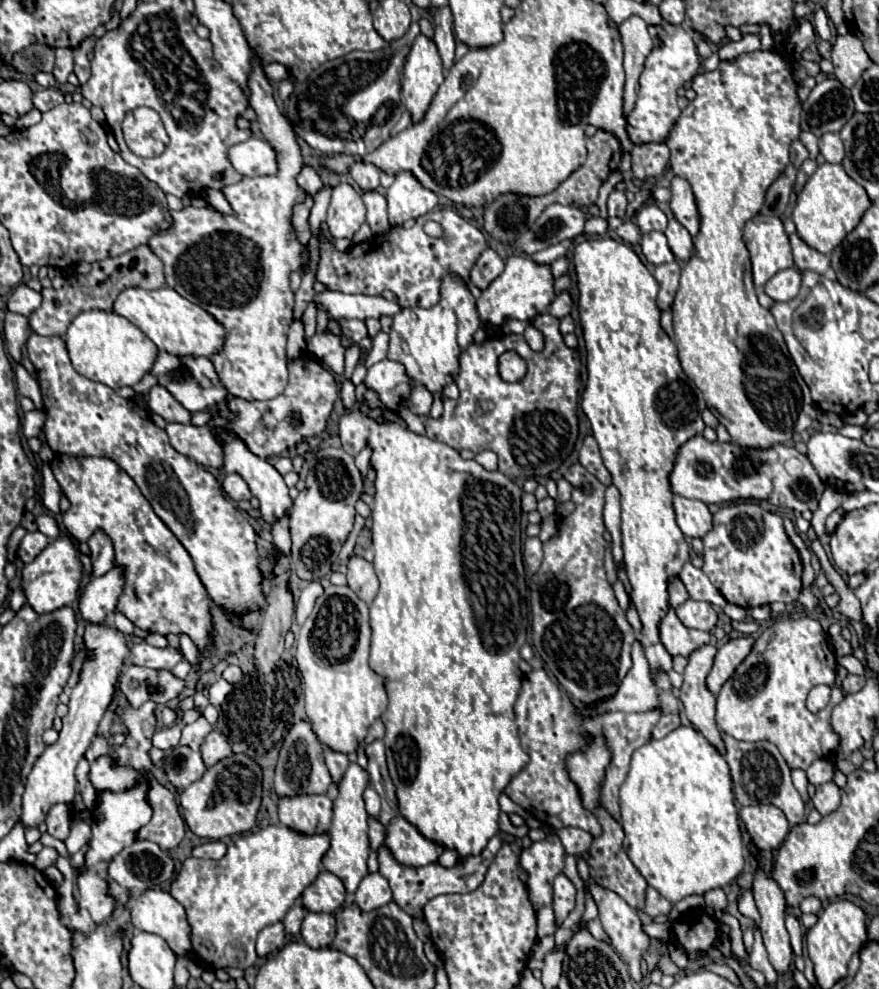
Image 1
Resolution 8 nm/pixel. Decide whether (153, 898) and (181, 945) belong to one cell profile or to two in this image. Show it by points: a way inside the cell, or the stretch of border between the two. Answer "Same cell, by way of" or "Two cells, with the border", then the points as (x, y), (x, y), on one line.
Same cell, by way of (175, 925)

